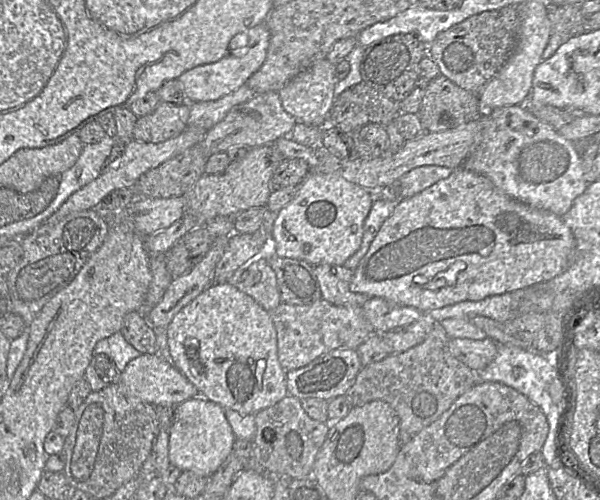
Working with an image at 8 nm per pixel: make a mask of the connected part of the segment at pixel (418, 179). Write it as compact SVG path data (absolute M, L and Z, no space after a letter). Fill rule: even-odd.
M436 165L420 166L409 171L396 182L397 201L420 193L439 180L449 177L452 172L451 168Z

